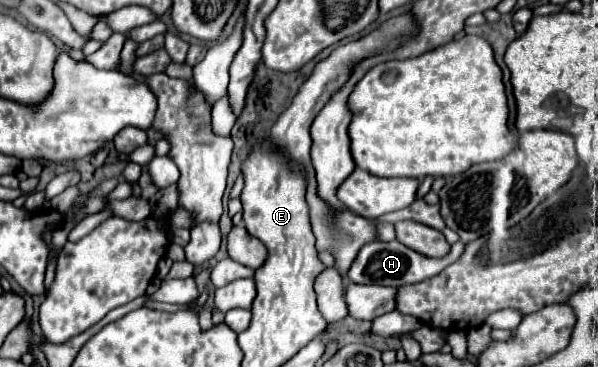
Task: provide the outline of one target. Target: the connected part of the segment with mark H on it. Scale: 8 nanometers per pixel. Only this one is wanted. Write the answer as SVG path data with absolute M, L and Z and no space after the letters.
M390 241L390 243L368 243L360 249L356 261L352 263L350 271L348 271L348 279L352 283L358 285L390 285L390 287L404 287L404 285L412 285L424 279L430 279L434 275L438 275L444 267L448 267L450 263L457 261L458 257L464 253L462 241L452 245L452 251L448 253L448 257L444 259L432 259L432 257L424 257L416 251L412 251L410 247L398 243L398 241Z

